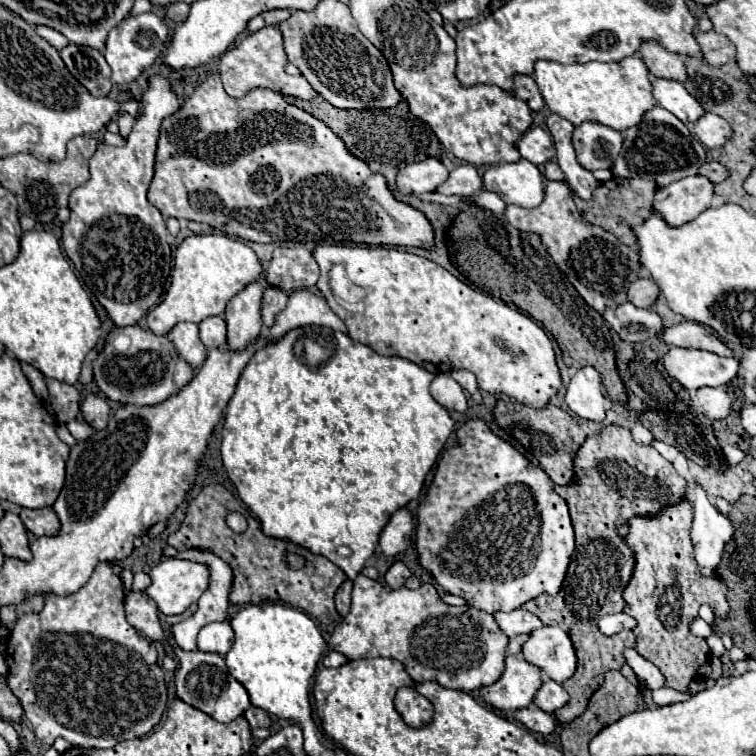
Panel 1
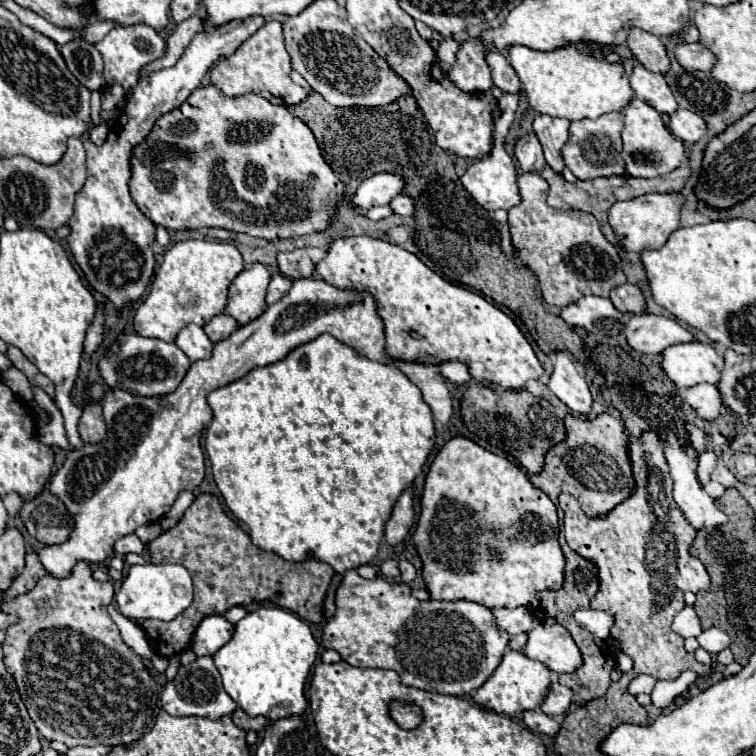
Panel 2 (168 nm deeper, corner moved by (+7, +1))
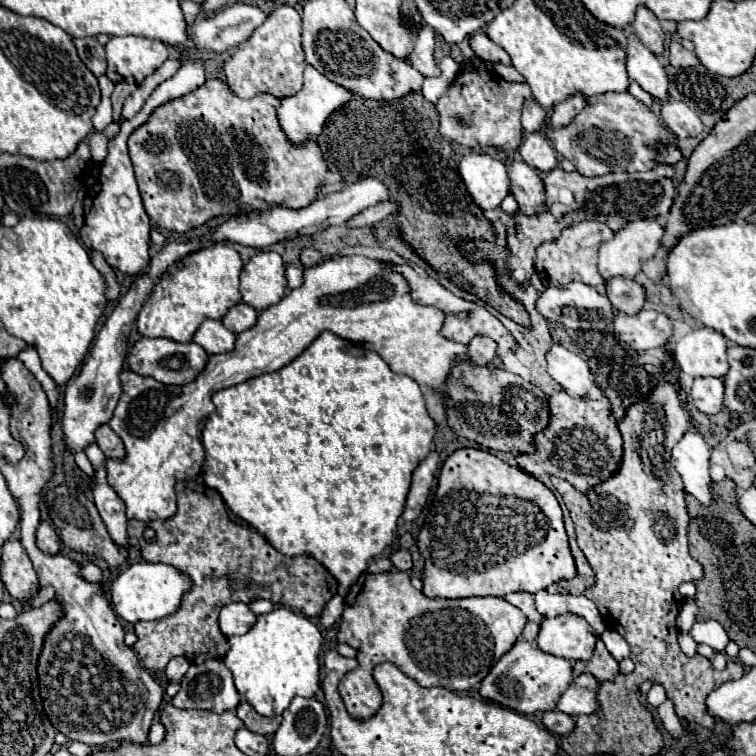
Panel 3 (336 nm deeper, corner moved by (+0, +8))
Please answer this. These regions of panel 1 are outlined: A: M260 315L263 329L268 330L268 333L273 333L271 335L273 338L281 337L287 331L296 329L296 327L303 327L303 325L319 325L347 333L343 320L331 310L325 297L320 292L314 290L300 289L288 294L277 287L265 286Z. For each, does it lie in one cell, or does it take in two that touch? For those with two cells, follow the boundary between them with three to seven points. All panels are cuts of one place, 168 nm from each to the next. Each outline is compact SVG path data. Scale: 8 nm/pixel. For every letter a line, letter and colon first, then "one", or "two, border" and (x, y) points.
A: two, border (288, 294), (285, 306), (275, 317), (274, 323), (268, 330)

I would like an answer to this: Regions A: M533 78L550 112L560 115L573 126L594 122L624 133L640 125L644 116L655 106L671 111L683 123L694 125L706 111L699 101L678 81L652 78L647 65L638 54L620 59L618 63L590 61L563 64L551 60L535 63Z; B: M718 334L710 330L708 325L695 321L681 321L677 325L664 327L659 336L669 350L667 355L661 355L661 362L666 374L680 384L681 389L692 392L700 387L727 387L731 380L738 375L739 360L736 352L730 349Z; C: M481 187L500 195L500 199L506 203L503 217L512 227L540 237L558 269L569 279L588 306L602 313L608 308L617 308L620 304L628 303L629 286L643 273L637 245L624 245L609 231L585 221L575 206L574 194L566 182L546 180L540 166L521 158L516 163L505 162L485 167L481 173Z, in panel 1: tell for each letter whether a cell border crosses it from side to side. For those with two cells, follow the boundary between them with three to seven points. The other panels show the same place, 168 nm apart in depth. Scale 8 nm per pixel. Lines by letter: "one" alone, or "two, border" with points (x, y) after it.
A: two, border (652, 78), (652, 96), (658, 105)
B: two, border (669, 346), (699, 348), (721, 356), (736, 357)
C: two, border (546, 180), (543, 184), (543, 197), (538, 205), (523, 207), (510, 203), (506, 204)

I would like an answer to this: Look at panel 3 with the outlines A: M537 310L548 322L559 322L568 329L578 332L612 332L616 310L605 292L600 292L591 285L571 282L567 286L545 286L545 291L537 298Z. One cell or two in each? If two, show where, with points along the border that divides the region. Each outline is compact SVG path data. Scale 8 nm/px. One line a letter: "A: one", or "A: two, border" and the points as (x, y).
A: one

